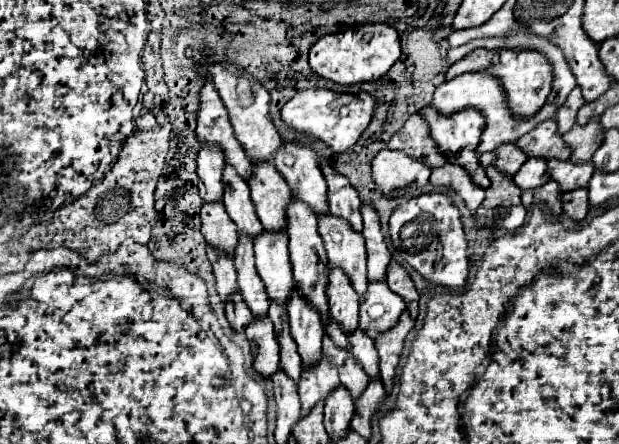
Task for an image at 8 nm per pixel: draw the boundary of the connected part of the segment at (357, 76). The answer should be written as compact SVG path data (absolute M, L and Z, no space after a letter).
M364 24L358 30L346 30L320 38L310 48L310 68L320 78L336 84L362 84L382 78L400 58L400 38L388 24Z

